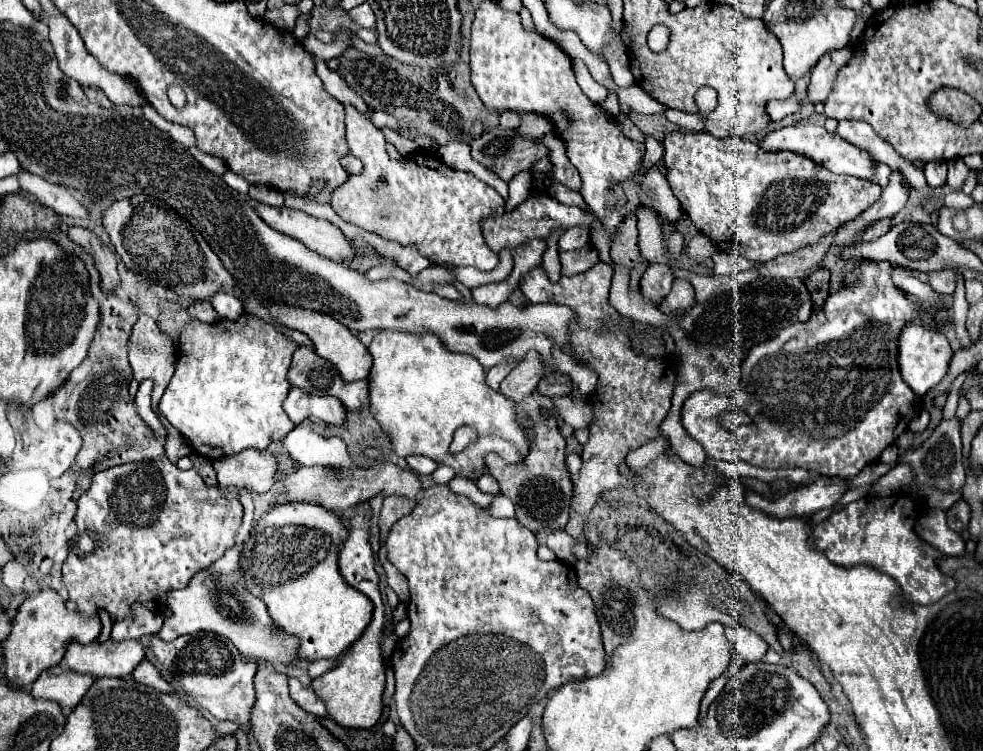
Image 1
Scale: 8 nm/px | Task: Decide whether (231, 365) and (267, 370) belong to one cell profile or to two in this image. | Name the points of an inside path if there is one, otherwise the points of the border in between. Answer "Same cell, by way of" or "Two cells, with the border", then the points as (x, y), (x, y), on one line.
Same cell, by way of (249, 376)

